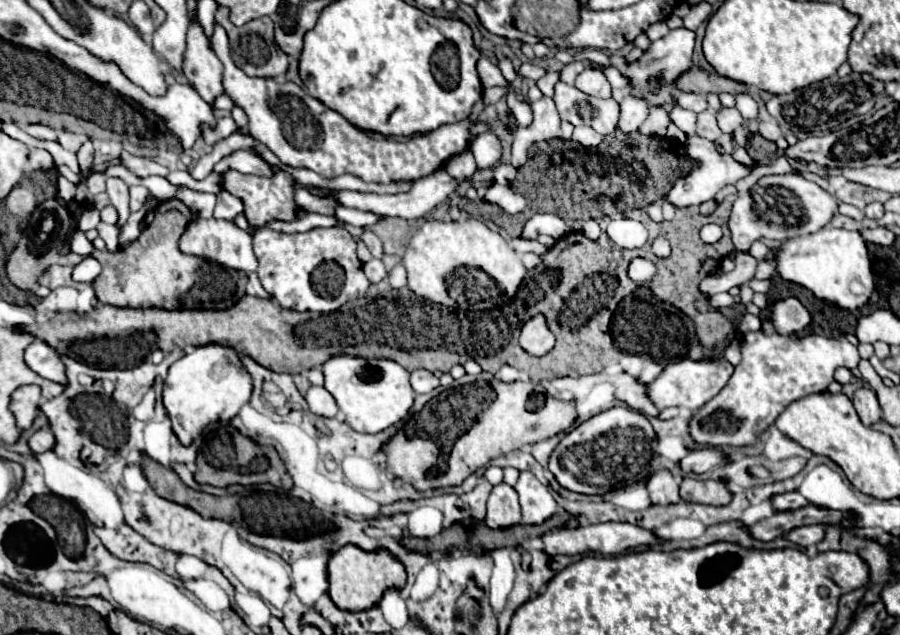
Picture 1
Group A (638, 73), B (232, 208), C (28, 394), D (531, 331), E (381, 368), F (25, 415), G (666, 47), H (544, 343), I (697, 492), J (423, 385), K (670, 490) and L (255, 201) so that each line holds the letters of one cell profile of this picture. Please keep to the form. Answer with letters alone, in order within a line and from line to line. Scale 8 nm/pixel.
A G
B
C F
D H
E
I
J
K
L

